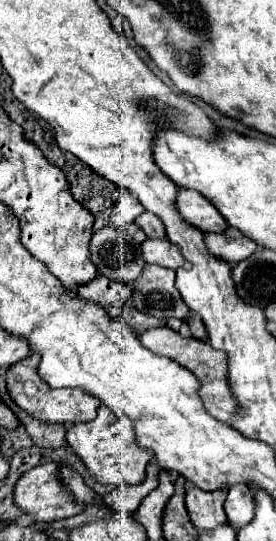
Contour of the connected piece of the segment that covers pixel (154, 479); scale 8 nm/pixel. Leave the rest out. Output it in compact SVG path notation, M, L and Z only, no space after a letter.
M149 464L147 466L147 478L141 482L141 484L137 484L137 486L123 486L121 490L119 490L119 494L121 494L121 498L117 498L117 490L113 490L105 500L107 500L107 504L111 506L111 508L115 508L117 512L123 512L123 514L133 514L135 510L137 510L137 504L149 494L149 492L153 492L155 488L157 488L157 484L159 484L159 472L161 472L163 468L159 468L157 464Z

